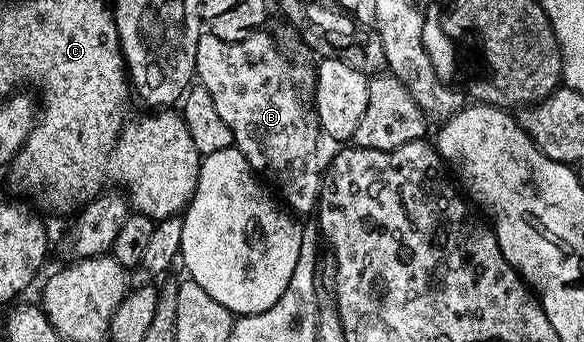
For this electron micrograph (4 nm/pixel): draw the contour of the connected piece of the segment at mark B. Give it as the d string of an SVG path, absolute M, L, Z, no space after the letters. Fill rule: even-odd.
M265 30L253 32L243 38L243 42L223 42L223 38L202 34L195 50L196 79L200 87L211 94L216 112L231 129L235 147L243 154L243 158L247 158L254 172L276 189L280 199L294 213L312 213L321 199L323 179L323 164L317 161L319 129L310 117L309 120L305 117L305 108L301 105L303 96L291 75L291 64L286 53L277 49L276 42L267 33Z

